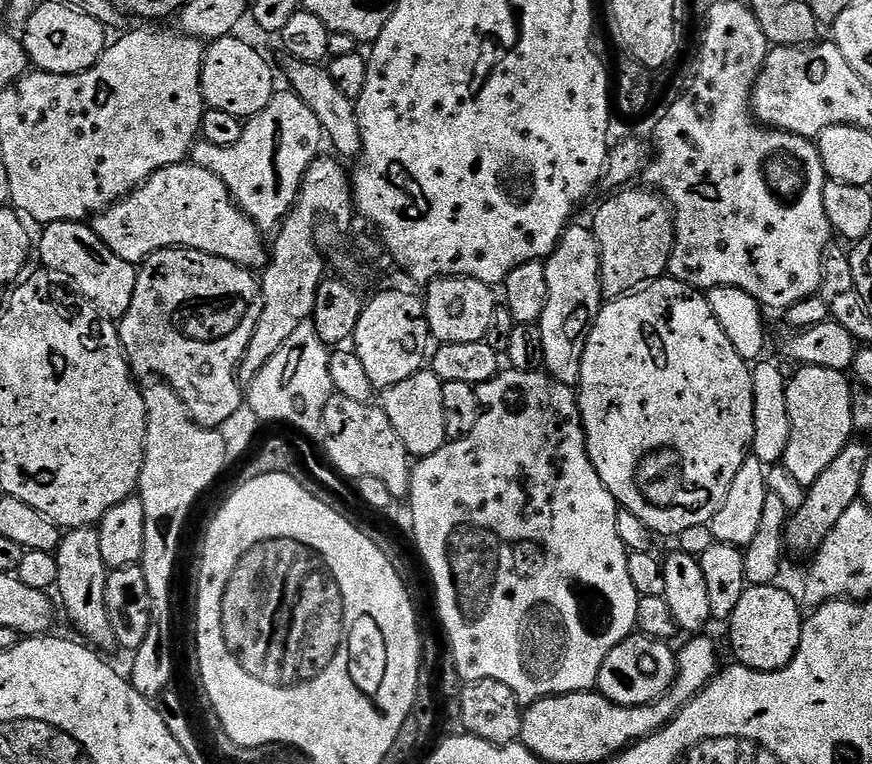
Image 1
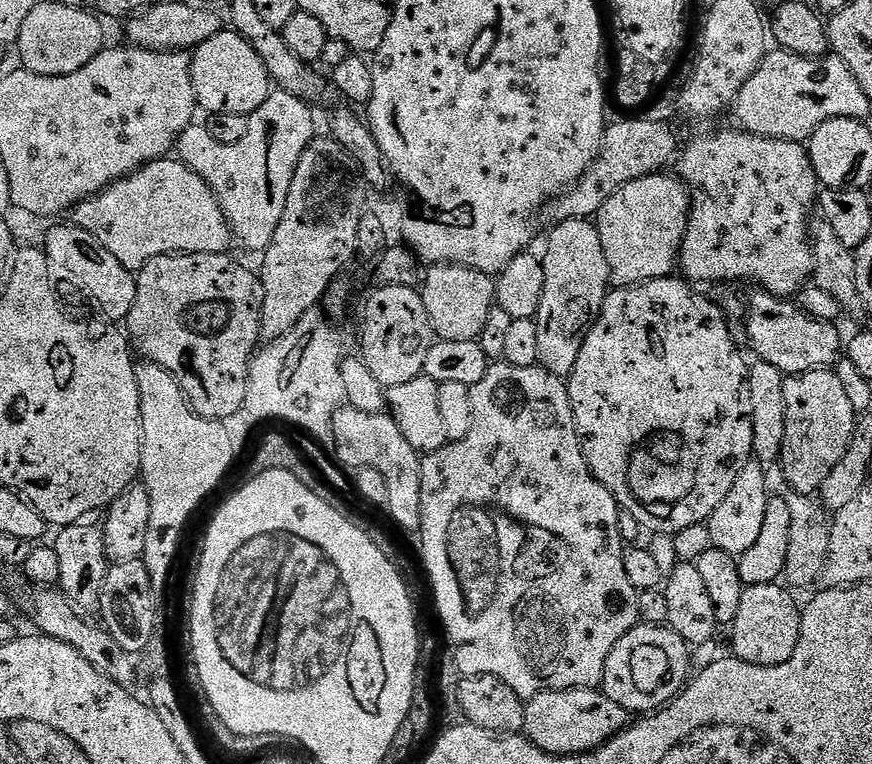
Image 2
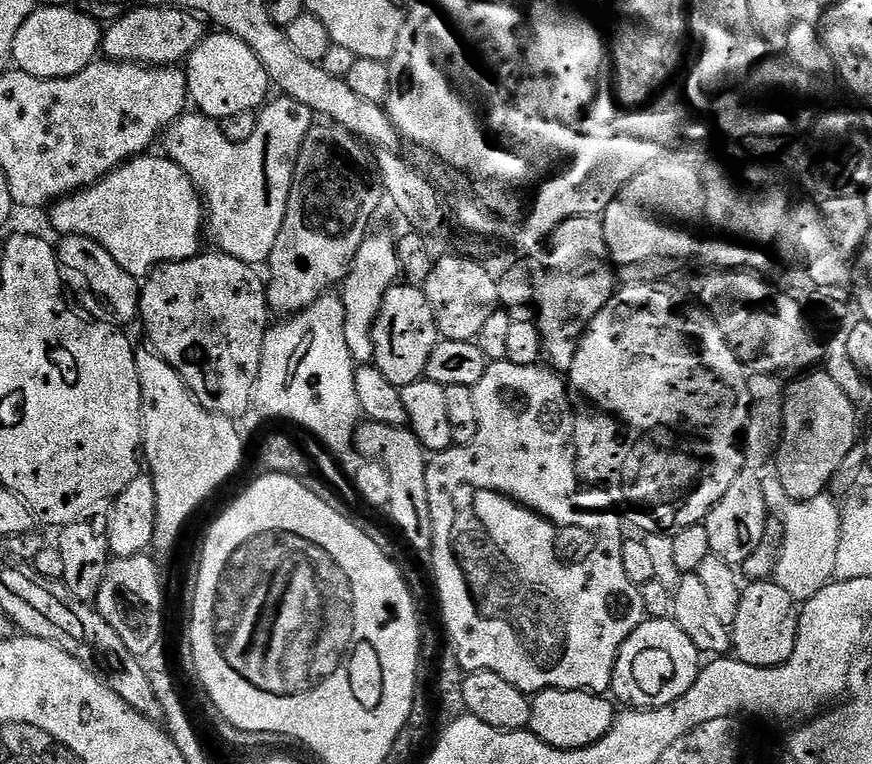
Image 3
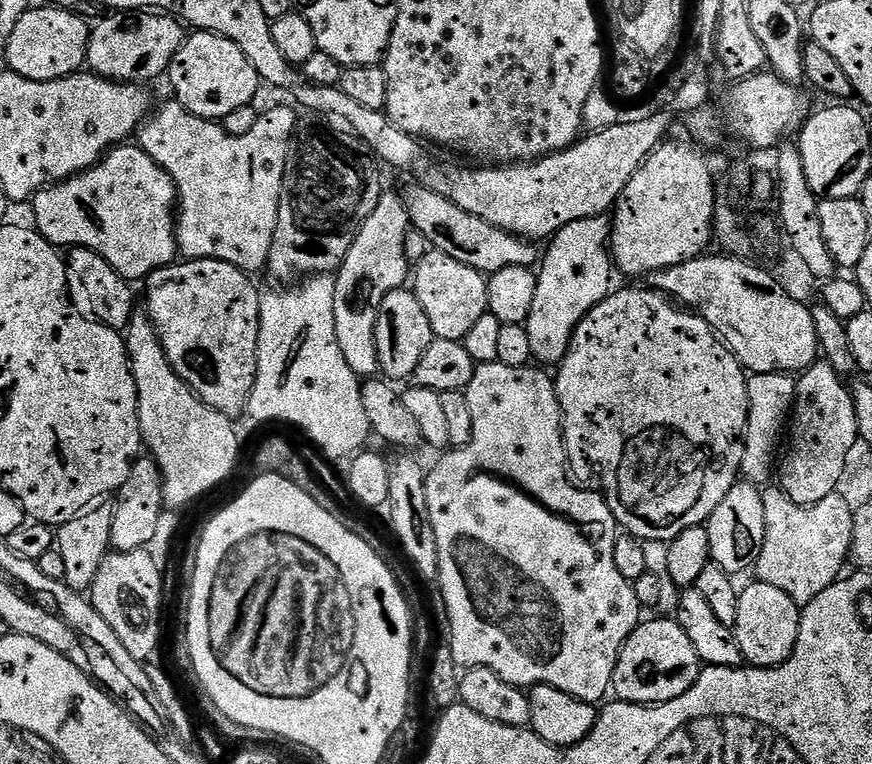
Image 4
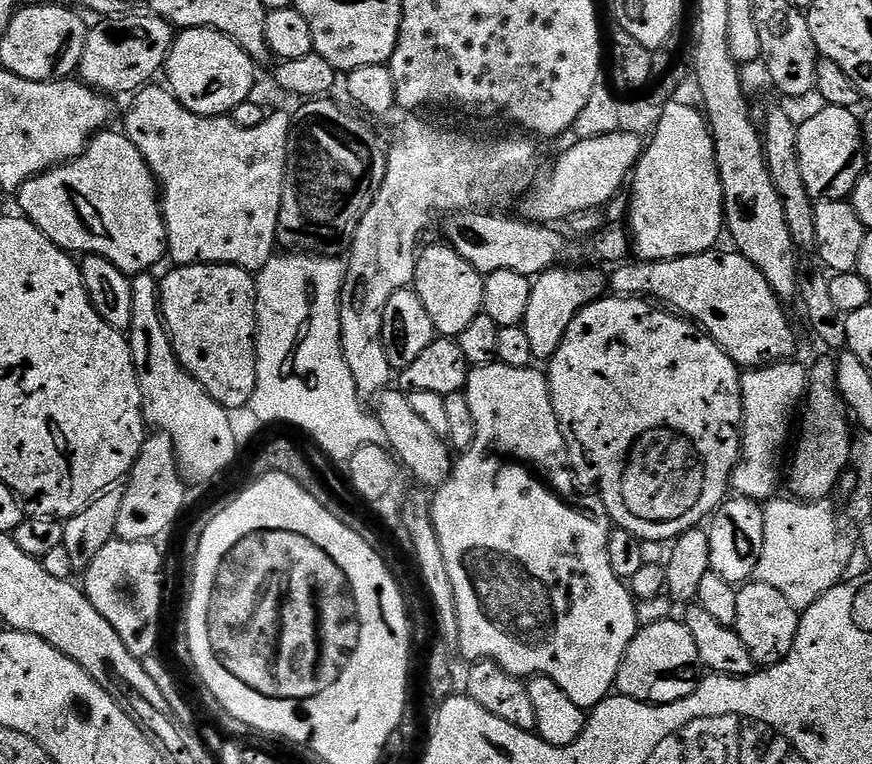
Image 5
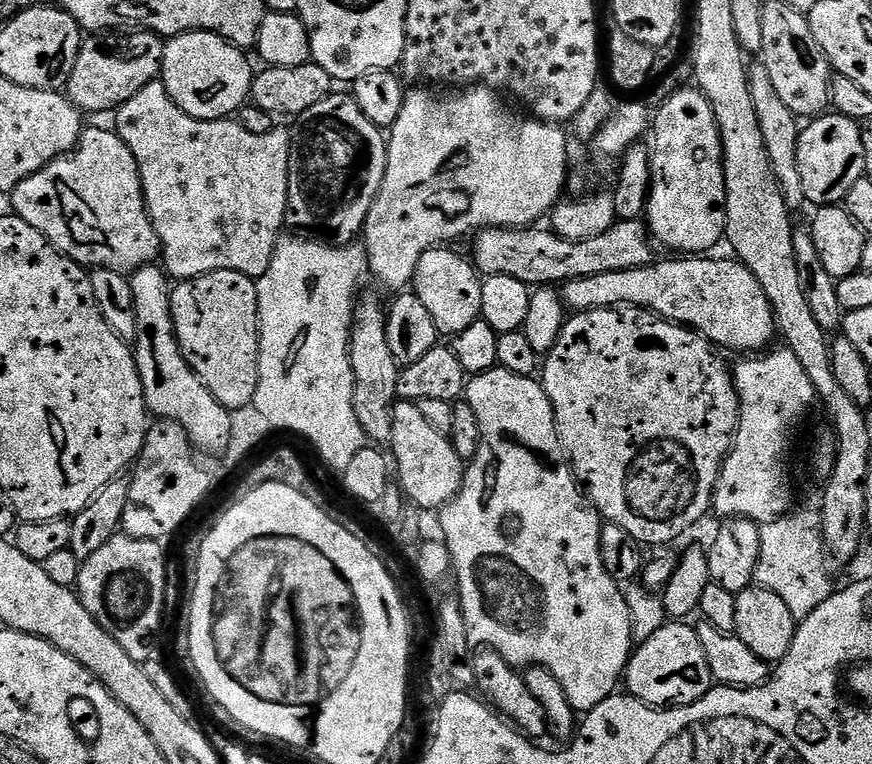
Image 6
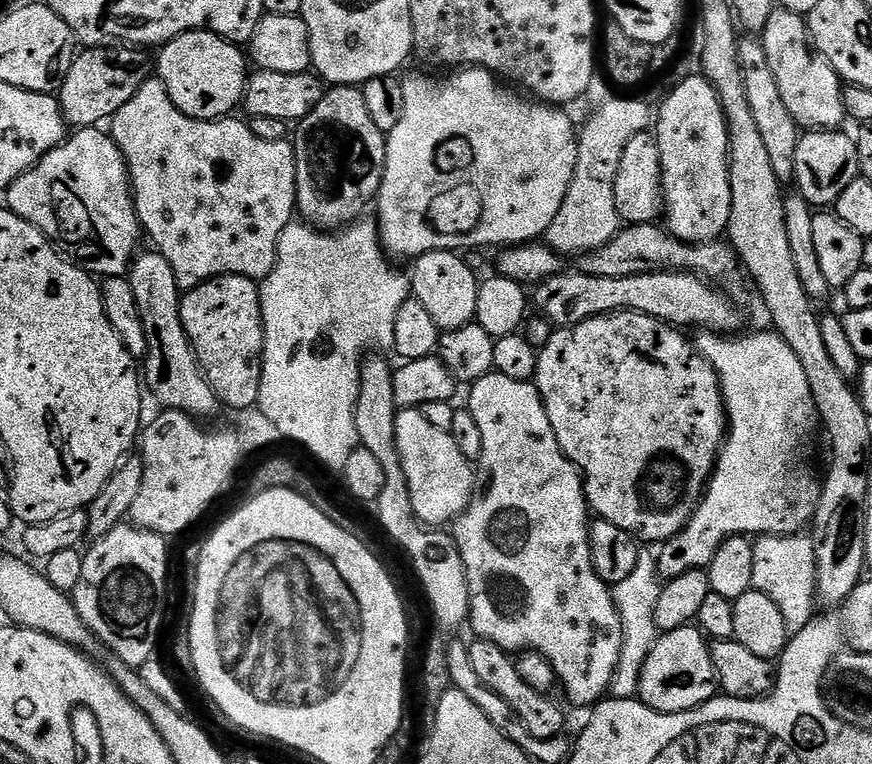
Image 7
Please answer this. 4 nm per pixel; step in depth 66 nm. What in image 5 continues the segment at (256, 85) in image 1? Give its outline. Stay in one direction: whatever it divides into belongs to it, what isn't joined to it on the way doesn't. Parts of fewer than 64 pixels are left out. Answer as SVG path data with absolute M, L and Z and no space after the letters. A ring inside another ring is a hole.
M186 28L175 37L172 43L172 49L169 51L168 61L166 63L166 76L168 72L168 81L166 81L166 84L178 103L186 110L193 112L195 116L228 116L241 102L253 95L252 87L256 84L256 68L258 68L257 61L250 59L246 54L246 50L242 50L242 46L234 43L229 36L223 36L221 32L215 32L213 28Z

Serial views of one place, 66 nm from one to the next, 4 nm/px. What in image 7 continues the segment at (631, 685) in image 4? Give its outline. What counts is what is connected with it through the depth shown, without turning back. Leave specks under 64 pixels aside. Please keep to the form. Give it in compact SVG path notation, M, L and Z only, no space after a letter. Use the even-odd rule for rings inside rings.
M687 626L663 633L640 671L638 698L656 712L685 712L698 708L718 692L712 649L699 627Z

